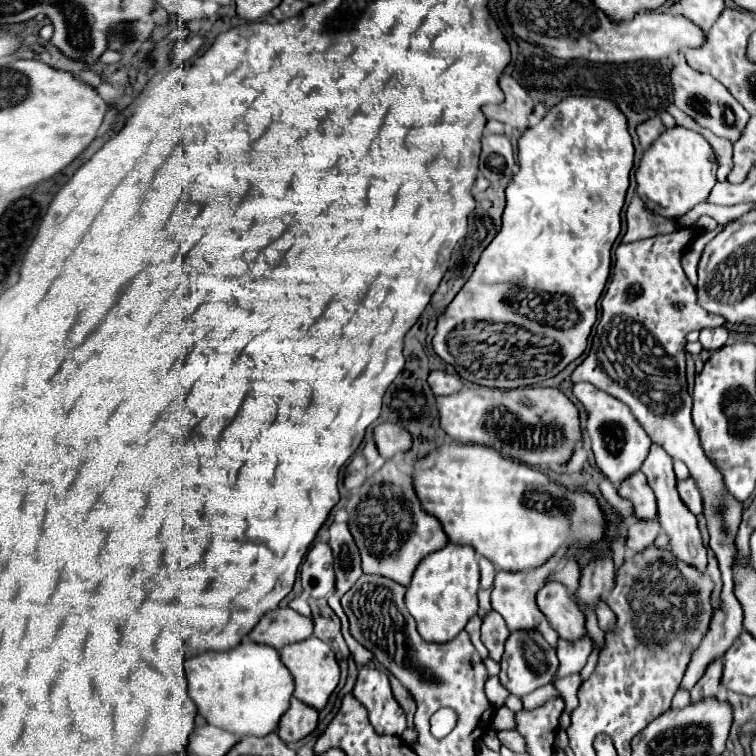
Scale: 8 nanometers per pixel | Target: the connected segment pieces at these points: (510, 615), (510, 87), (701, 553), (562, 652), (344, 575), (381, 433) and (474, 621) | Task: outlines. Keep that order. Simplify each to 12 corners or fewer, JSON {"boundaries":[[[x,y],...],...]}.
{"boundaries":[[[559,562],[527,572],[497,572],[491,604],[511,632],[557,634],[535,604],[535,592]],[[501,76],[505,102],[483,108],[489,120],[527,128],[533,98],[511,76]],[[651,444],[641,466],[677,560],[705,572],[695,514],[677,492],[673,458]],[[581,636],[559,640],[557,676],[581,672],[593,650],[593,640]],[[333,522],[335,590],[343,596],[363,574],[347,524]],[[391,422],[375,426],[373,440],[385,460],[411,446],[409,432]],[[473,616],[465,626],[467,634],[471,636],[473,646],[487,658],[487,648],[479,638],[479,626],[481,618]]]}

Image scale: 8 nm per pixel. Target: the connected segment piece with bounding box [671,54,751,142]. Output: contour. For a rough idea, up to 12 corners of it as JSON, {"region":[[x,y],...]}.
{"region":[[683,54],[671,70],[675,106],[737,142],[747,110]]}

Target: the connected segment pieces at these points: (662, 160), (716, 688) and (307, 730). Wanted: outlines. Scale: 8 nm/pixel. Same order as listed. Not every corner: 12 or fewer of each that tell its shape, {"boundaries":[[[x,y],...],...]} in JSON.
{"boundaries":[[[665,130],[635,172],[647,210],[677,220],[707,200],[717,164],[693,130]],[[713,660],[691,688],[691,700],[721,696],[723,660]],[[291,698],[279,738],[297,742],[317,728],[317,710]]]}

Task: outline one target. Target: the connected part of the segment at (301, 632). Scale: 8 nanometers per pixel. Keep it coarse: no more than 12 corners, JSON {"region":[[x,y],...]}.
{"region":[[289,606],[267,612],[249,638],[273,648],[305,640],[313,622]]}

